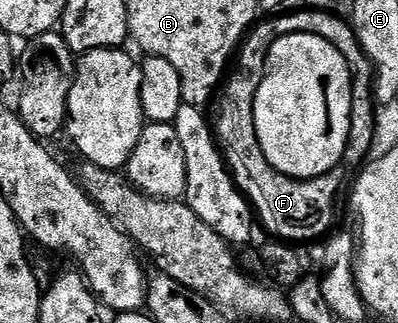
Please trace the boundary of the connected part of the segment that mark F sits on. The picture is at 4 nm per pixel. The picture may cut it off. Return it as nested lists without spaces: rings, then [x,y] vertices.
[[[237,107],[216,108],[215,138],[227,160],[233,182],[241,188],[249,200],[256,218],[265,227],[277,231],[276,238],[317,239],[333,223],[333,202],[341,191],[341,179],[337,173],[317,173],[312,177],[281,175],[268,163],[255,133],[255,107],[249,107],[249,123],[245,115],[237,115]]]

